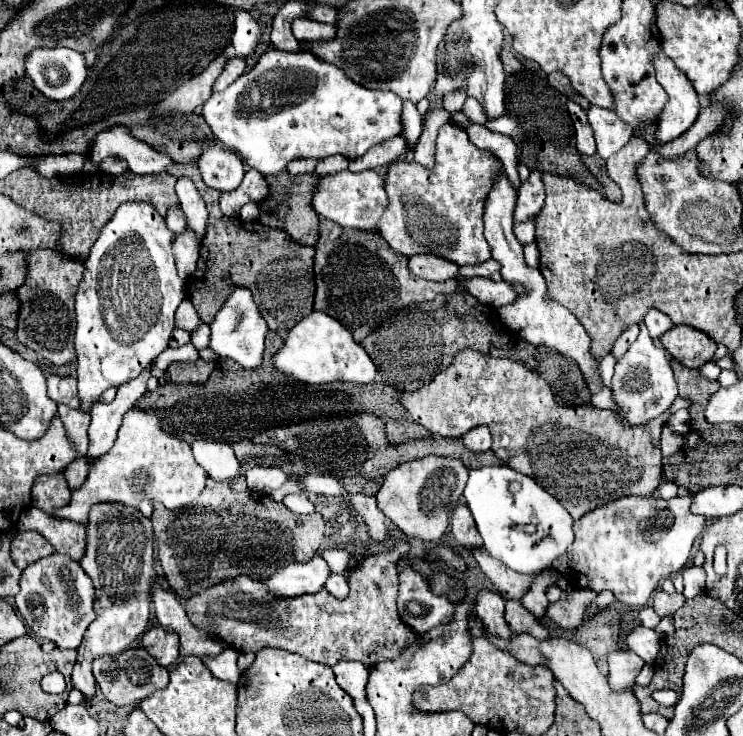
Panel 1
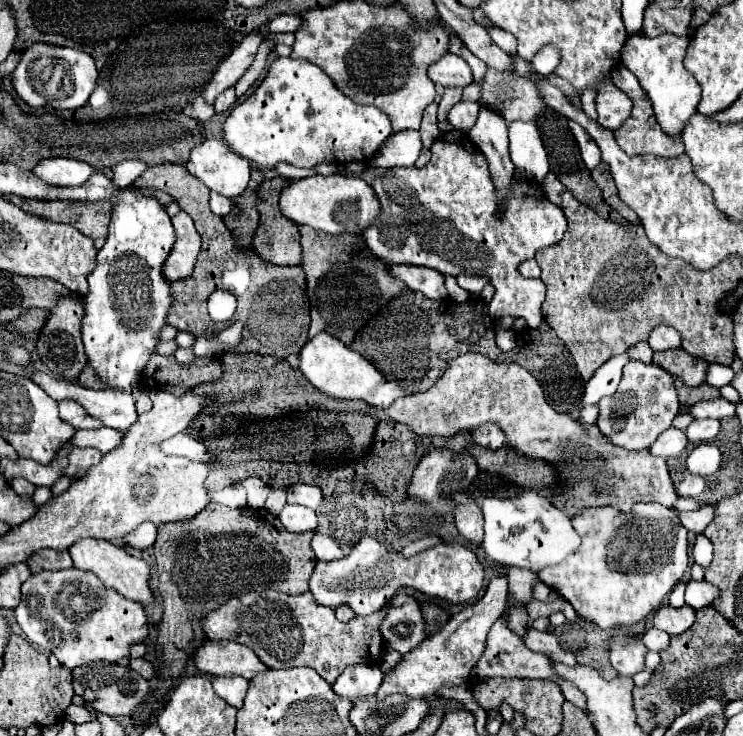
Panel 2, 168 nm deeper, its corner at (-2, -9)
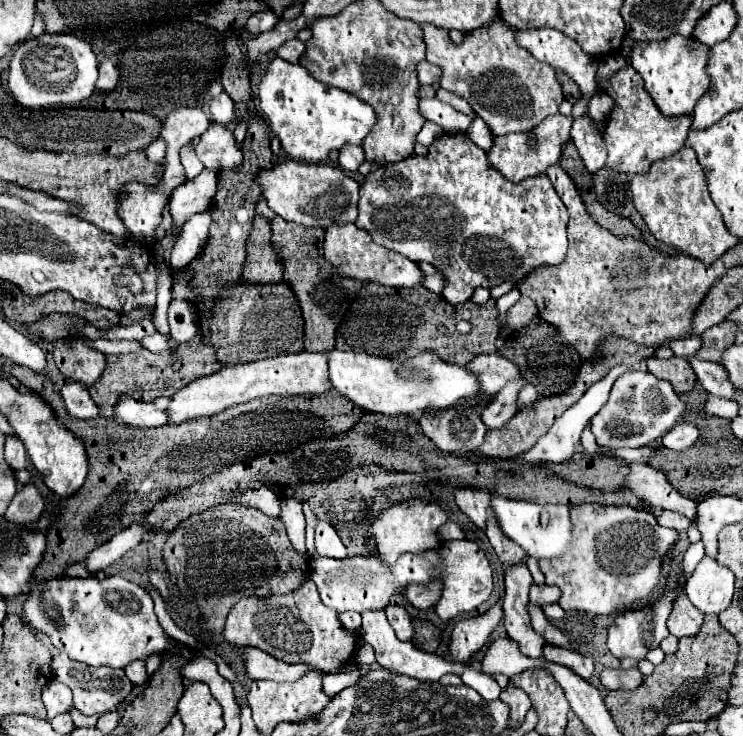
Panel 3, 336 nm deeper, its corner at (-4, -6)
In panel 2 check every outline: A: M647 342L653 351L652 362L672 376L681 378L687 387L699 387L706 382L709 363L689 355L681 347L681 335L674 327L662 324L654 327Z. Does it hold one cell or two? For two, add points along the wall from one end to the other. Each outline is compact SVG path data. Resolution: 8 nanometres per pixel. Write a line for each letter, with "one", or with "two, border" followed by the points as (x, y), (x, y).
A: two, border (680, 346), (666, 349), (653, 353)

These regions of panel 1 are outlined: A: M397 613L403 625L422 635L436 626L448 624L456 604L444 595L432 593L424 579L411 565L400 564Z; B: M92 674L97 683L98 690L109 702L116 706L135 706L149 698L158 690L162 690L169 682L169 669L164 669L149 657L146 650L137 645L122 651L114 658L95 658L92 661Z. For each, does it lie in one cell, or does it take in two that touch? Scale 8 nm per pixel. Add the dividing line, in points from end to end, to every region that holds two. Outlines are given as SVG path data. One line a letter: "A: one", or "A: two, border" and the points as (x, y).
A: one
B: one

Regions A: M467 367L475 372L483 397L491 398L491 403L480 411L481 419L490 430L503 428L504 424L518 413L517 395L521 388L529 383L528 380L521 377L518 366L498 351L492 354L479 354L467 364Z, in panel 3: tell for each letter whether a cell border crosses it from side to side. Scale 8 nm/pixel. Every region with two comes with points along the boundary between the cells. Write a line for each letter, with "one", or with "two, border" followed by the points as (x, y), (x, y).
A: two, border (520, 377), (509, 380), (492, 399)

